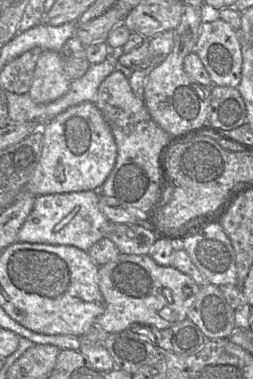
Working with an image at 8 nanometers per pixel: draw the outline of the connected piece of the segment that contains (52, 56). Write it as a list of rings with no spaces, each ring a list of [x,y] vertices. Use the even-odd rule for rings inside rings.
[[[45,50],[41,53],[33,75],[33,80],[28,92],[30,98],[39,104],[48,104],[67,93],[71,80],[64,70],[64,57],[60,52]]]

